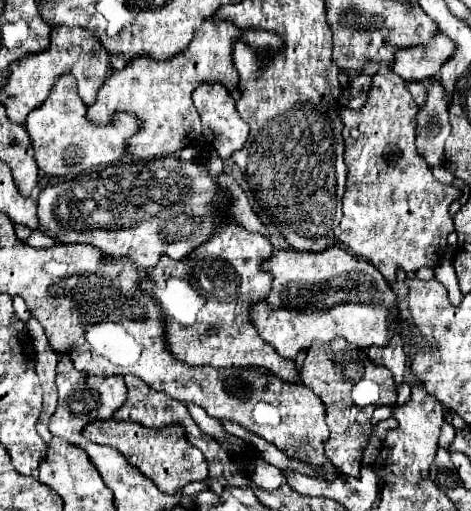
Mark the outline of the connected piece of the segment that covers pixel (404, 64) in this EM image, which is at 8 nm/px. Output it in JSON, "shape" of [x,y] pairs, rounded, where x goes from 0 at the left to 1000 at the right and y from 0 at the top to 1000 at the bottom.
{"shape":[[[926,68],[909,92],[875,92],[841,100],[837,127],[828,131],[858,159],[904,159],[930,147],[934,131],[964,108],[964,84],[947,68]]]}

